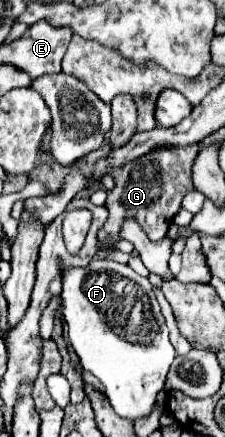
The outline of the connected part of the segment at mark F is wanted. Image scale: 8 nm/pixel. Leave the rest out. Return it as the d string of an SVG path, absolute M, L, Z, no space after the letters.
M93 259L87 267L73 267L65 271L61 299L61 311L69 325L69 341L79 355L81 367L103 383L105 395L109 397L115 413L131 421L149 415L153 411L157 393L165 385L171 361L175 359L175 349L169 341L169 329L161 315L161 307L153 293L151 281L135 273L129 265L119 265L107 259Z

